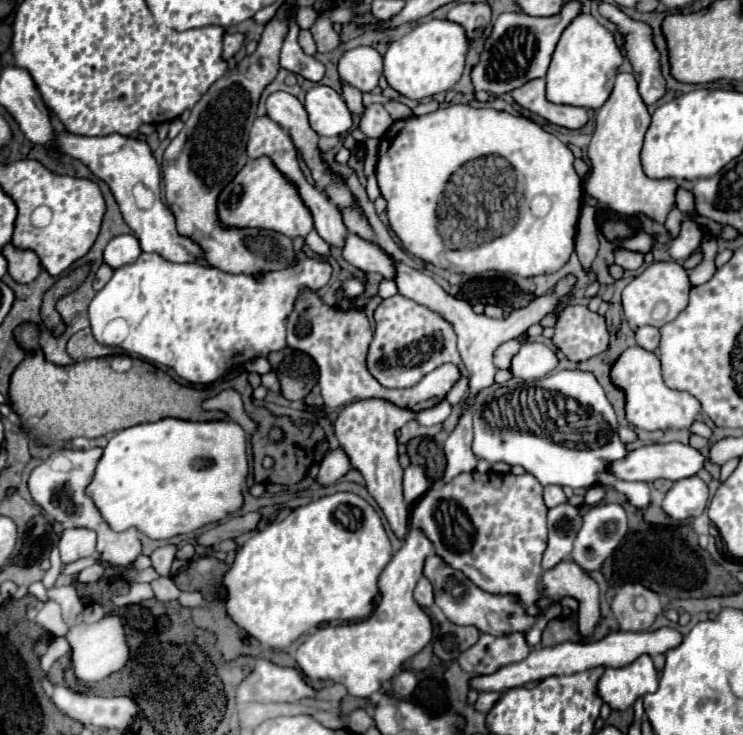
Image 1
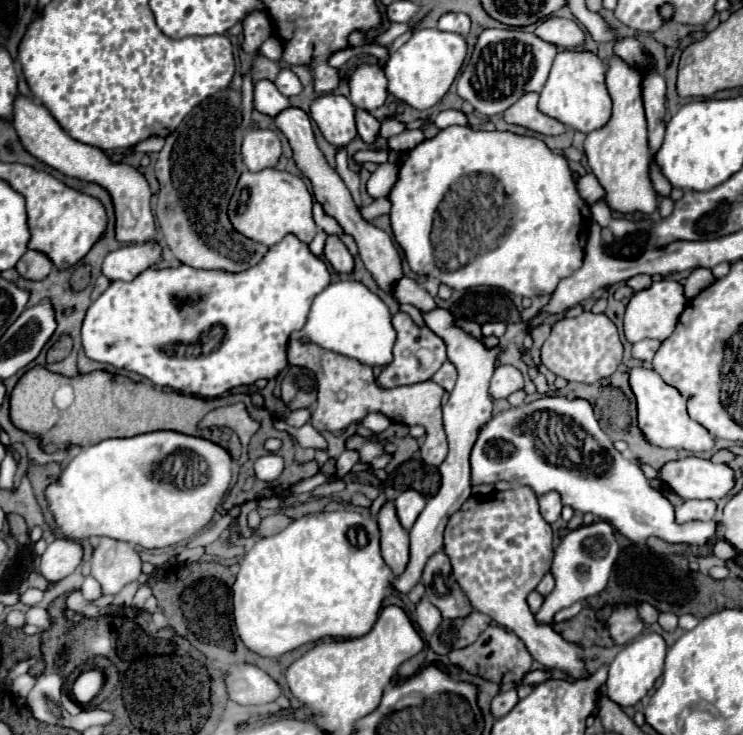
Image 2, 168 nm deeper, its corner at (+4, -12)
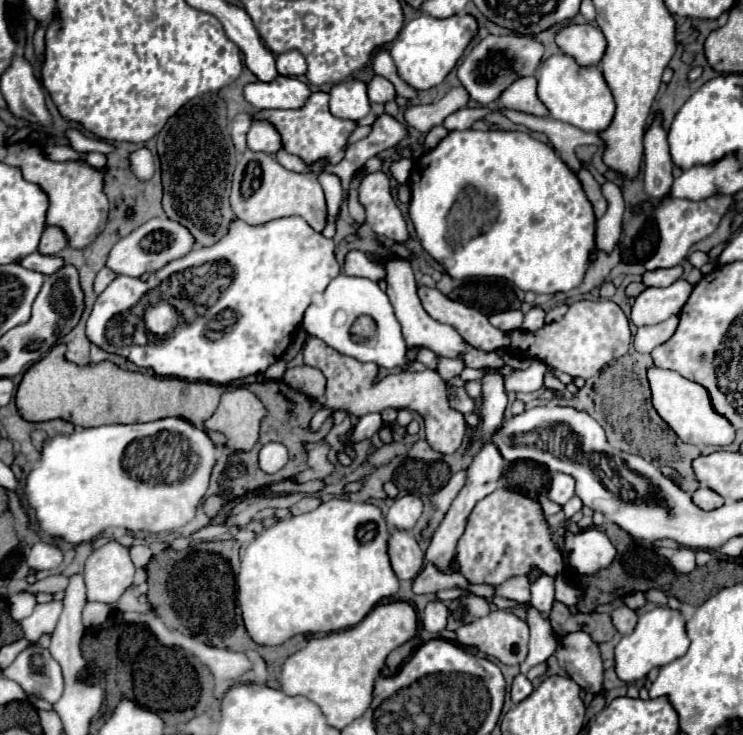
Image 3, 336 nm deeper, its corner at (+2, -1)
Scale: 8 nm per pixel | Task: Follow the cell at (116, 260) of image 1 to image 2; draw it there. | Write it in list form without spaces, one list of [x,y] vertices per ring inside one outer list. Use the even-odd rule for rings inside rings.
[[[149,240],[149,242],[143,242],[143,244],[123,246],[123,248],[113,250],[105,256],[103,274],[109,280],[131,282],[143,270],[147,270],[147,268],[155,266],[157,262],[161,262],[163,250],[165,248],[155,240]]]

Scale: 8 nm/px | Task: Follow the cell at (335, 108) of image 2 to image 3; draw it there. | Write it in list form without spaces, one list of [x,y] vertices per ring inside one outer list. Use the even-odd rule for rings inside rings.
[[[343,81],[329,91],[329,109],[339,119],[359,121],[369,113],[367,85],[363,81]]]

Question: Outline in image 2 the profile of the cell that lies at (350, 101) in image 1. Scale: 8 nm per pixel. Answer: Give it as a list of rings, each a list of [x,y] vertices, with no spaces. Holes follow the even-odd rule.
[[[357,110],[357,130],[359,130],[359,136],[363,138],[365,144],[373,144],[379,136],[381,122],[365,110]]]

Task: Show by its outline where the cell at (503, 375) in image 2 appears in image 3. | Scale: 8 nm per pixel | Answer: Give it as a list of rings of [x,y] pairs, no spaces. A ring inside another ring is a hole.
[[[535,361],[529,369],[525,371],[519,371],[515,369],[513,373],[505,375],[505,391],[523,391],[523,393],[529,393],[529,391],[537,391],[543,387],[543,373],[545,373],[547,365],[541,363],[541,361]]]

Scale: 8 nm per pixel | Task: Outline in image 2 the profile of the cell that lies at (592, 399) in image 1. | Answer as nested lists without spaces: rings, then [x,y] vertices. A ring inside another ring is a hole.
[[[547,394],[535,402],[529,402],[519,408],[511,408],[511,410],[505,410],[505,412],[493,416],[485,424],[485,428],[481,428],[475,448],[471,452],[471,484],[473,486],[495,484],[499,480],[507,480],[513,486],[529,486],[529,488],[533,488],[533,492],[537,496],[555,490],[561,494],[563,504],[567,504],[573,510],[583,512],[583,514],[591,512],[595,518],[609,522],[617,532],[621,532],[623,536],[627,536],[633,542],[643,542],[649,536],[655,536],[669,544],[705,546],[719,538],[719,520],[709,520],[709,522],[693,520],[693,522],[685,522],[685,524],[675,522],[673,504],[659,490],[651,488],[651,484],[647,482],[639,464],[635,464],[635,462],[631,464],[615,450],[609,436],[605,436],[605,432],[601,430],[597,418],[593,414],[593,408],[587,400],[577,400],[577,398],[567,400],[561,396]],[[539,410],[563,414],[563,416],[571,418],[573,422],[577,422],[581,428],[585,428],[585,432],[589,432],[589,436],[593,436],[597,440],[599,448],[609,454],[609,458],[613,460],[613,468],[609,468],[609,472],[603,476],[581,476],[581,472],[573,472],[573,468],[551,466],[537,452],[533,434],[527,426],[529,414],[539,412]]]

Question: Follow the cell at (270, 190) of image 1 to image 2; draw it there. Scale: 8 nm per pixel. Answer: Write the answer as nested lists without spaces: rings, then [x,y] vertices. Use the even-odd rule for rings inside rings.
[[[275,168],[261,172],[247,170],[241,174],[229,202],[229,220],[237,232],[265,246],[277,244],[285,234],[295,234],[301,242],[309,244],[317,234],[313,220],[313,196],[307,184],[297,176]]]

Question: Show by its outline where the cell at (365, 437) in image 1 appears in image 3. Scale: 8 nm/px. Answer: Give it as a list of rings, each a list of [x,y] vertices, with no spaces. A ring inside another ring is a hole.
[[[391,529],[389,559],[399,579],[413,579],[423,567],[423,551],[409,531]]]

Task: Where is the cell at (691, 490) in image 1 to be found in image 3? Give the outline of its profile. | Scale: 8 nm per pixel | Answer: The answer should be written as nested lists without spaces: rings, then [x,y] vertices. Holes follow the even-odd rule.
[[[699,487],[699,489],[693,493],[693,503],[695,503],[697,507],[705,509],[705,511],[711,511],[711,509],[721,507],[721,505],[725,503],[725,499],[723,499],[719,493],[715,493],[713,489],[709,489],[709,487]]]

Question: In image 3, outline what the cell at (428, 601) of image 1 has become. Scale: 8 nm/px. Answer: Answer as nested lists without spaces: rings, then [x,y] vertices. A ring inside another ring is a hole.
[[[429,601],[425,611],[423,611],[423,629],[431,631],[431,636],[435,635],[435,638],[438,637],[439,631],[445,629],[445,623],[447,623],[447,607],[445,603],[441,601]]]

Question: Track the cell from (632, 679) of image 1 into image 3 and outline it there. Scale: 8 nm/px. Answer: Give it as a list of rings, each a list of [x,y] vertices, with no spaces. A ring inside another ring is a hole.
[[[655,607],[639,615],[639,623],[633,633],[625,635],[615,647],[615,673],[621,681],[633,683],[645,679],[653,667],[663,667],[673,659],[685,655],[689,639],[685,635],[685,621],[681,611],[669,607]]]

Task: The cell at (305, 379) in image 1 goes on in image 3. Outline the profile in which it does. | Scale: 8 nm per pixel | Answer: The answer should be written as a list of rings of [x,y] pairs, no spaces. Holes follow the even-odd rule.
[[[301,365],[289,369],[289,387],[295,391],[301,391],[303,395],[311,399],[321,399],[325,395],[325,377],[319,369]]]

